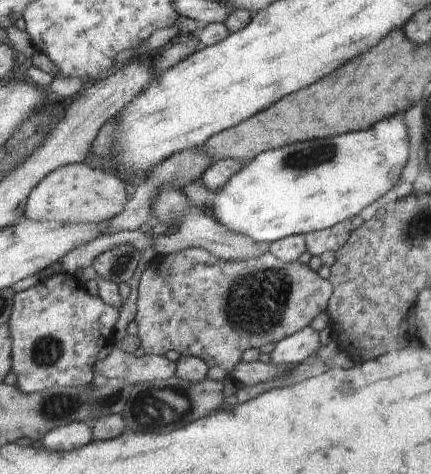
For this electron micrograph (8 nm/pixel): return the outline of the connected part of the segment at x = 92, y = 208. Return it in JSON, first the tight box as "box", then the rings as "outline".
{"box":[27,163,128,222],"outline":[[[74,163],[53,170],[30,195],[27,218],[35,221],[101,222],[114,218],[128,204],[124,179],[117,172]]]}

